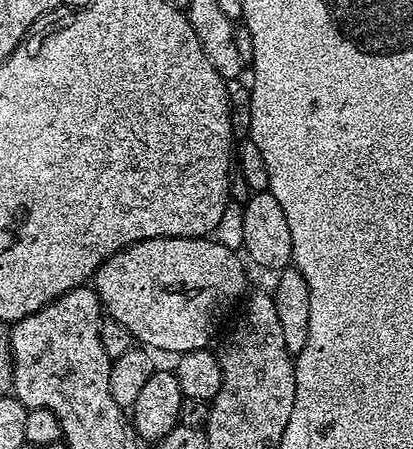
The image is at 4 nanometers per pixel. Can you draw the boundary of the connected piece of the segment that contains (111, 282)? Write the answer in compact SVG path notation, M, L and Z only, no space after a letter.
M148 238L136 242L132 246L128 246L124 250L120 250L116 255L108 257L105 262L98 268L92 277L92 287L97 292L100 302L102 303L105 315L116 318L116 322L120 322L120 326L124 326L134 336L135 341L139 345L145 346L147 349L155 350L159 348L162 352L174 352L173 354L181 354L184 352L195 352L201 348L207 347L211 342L210 335L214 332L214 316L218 316L233 300L241 301L243 299L242 291L246 288L246 268L242 265L243 257L237 251L227 248L219 244L214 238Z

